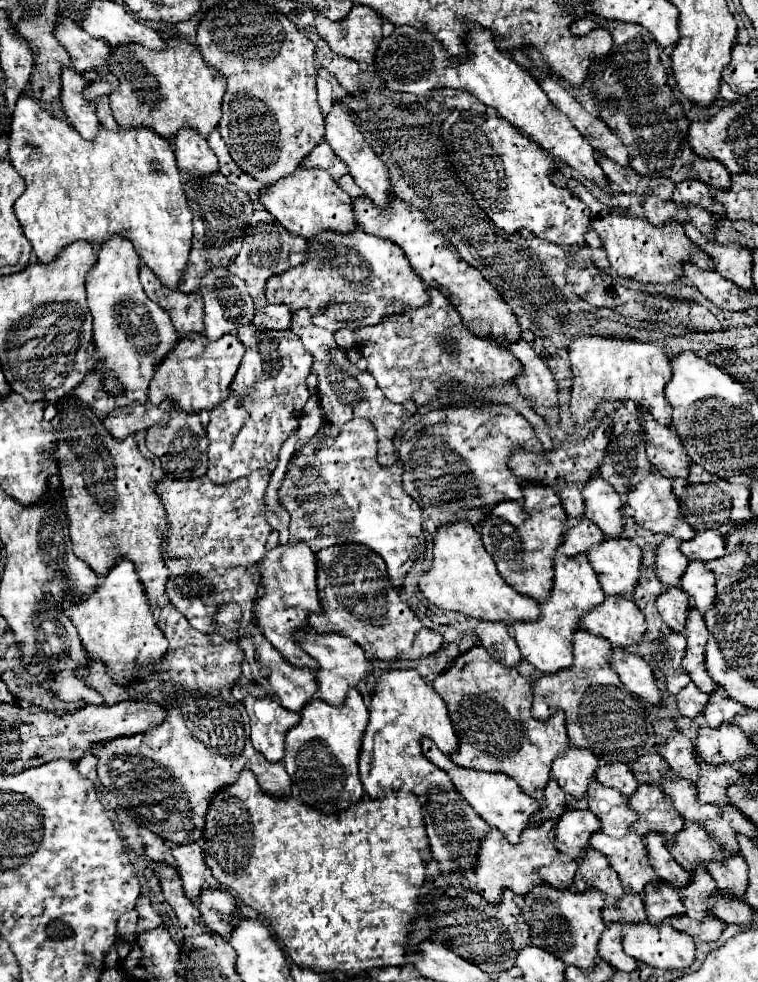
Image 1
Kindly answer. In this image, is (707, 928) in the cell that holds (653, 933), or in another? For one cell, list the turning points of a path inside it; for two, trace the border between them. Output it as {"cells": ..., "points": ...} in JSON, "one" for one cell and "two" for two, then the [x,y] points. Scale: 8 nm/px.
{"cells":"two","points":[[666,921],[669,924],[671,924],[673,928],[676,928],[681,932],[685,932],[686,935],[692,936],[696,943]]}

